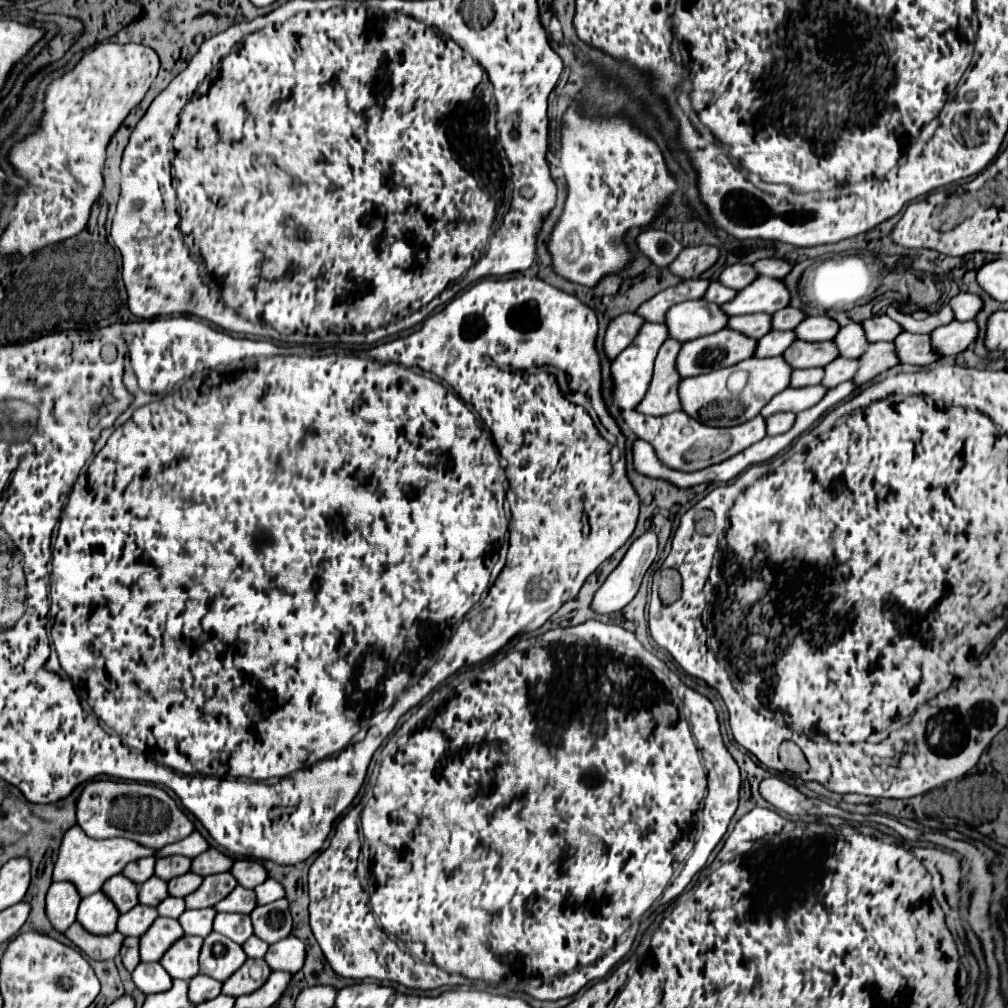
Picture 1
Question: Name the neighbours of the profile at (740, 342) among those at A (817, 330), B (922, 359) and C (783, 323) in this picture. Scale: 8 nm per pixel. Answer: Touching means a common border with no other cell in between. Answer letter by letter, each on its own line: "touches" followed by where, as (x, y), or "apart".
A: apart
B: apart
C: apart

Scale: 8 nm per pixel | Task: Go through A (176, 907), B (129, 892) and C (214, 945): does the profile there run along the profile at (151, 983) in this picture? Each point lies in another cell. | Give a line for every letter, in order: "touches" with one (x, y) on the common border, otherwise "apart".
A: apart
B: apart
C: apart

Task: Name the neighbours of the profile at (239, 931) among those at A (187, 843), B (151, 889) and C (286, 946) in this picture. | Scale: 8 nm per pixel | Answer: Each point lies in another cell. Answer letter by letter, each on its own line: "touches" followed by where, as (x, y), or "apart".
A: apart
B: apart
C: apart

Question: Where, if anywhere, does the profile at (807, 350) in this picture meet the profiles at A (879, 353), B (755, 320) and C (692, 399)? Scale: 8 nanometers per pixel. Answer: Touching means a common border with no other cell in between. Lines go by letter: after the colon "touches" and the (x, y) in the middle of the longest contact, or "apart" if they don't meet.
A: apart
B: apart
C: touches (786, 362)

